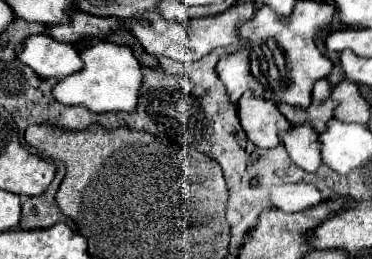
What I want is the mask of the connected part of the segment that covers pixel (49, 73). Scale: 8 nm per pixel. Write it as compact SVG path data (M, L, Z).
M48 34L26 38L26 44L18 50L18 58L42 78L56 80L74 74L84 66L80 52L74 44L58 42Z

